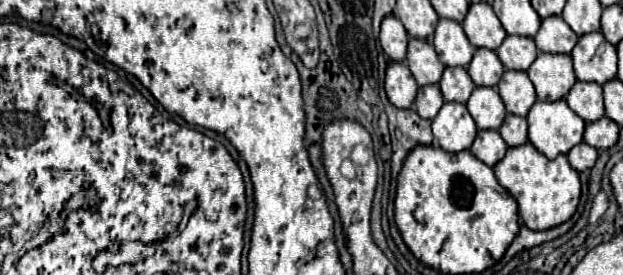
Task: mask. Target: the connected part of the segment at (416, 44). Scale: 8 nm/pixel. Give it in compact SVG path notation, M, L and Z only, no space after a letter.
M411 40L409 42L407 66L419 86L439 84L441 74L445 70L445 66L437 58L437 52L433 50L433 46L425 40Z

